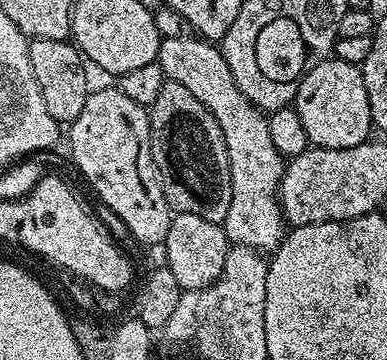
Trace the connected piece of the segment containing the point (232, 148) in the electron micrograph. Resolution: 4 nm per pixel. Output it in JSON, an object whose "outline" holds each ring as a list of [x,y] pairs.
{"outline":[[[190,33],[168,37],[162,40],[156,61],[169,82],[184,85],[184,89],[216,117],[224,133],[232,177],[232,201],[224,224],[227,239],[231,244],[252,247],[259,253],[272,253],[284,238],[284,220],[278,201],[284,156],[272,143],[267,116],[240,93],[236,77],[232,77],[232,69],[228,69],[228,61],[224,61],[221,50],[213,42]]]}

